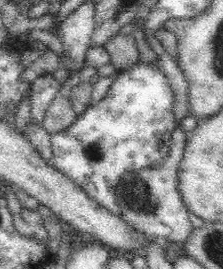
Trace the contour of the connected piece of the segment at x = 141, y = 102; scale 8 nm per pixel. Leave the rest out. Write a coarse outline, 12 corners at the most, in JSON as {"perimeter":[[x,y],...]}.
{"perimeter":[[158,63],[118,71],[51,134],[50,161],[121,216],[126,171],[171,151],[175,96]]}

